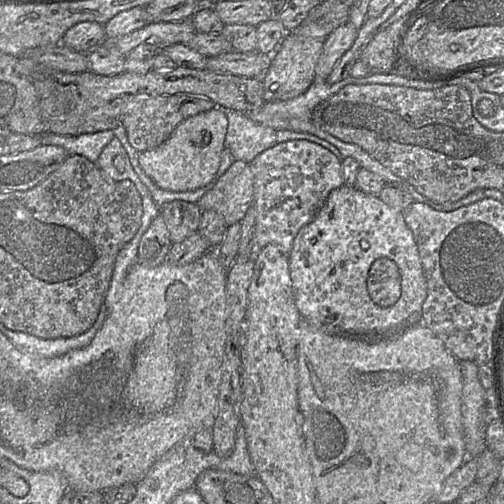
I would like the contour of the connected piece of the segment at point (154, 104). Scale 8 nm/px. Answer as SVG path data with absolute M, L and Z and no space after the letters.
M139 94L129 97L123 103L120 125L126 131L129 144L138 152L149 151L163 144L184 120L216 105L206 97L188 94L151 96Z

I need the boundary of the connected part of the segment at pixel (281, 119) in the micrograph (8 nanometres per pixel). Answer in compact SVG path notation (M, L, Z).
M392 71L388 74L370 74L369 76L362 78L354 78L349 76L348 78L333 84L329 84L327 81L313 82L313 84L306 92L295 98L285 101L265 102L260 108L248 114L243 114L223 107L218 107L226 115L228 119L228 128L225 138L225 148L230 150L235 161L240 160L250 164L256 157L261 155L263 152L270 150L279 144L279 131L295 131L301 133L309 133L334 145L340 151L344 158L353 158L359 163L361 168L369 170L375 173L376 175L380 176L386 182L386 184L400 184L403 187L403 189L411 195L414 202L425 204L436 211L451 212L463 206L467 206L474 202L480 201L486 197L483 191L484 189L477 189L456 202L447 202L442 204L435 203L421 195L412 185L393 174L388 168L384 167L378 161L373 159L366 151L364 151L359 146L355 144L345 143L339 140L338 138L332 136L331 134L327 133L326 131L320 129L319 127L316 127L313 123L314 109L326 100L328 100L330 97L338 93L345 86L353 84L395 85L410 87L417 90L421 90L423 88L437 89L445 86L453 86L450 84L450 80L437 82L419 81L412 78L407 78L403 75L397 75L395 72Z

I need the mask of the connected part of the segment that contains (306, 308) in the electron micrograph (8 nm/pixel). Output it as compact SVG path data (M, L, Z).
M342 185L330 192L313 221L300 229L288 256L289 269L296 306L302 318L308 322L311 327L328 334L353 336L350 338L372 342L375 337L387 337L389 334L397 332L398 329L402 329L403 327L423 324L421 309L427 296L426 279L423 273L417 244L412 232L404 222L403 213L404 212L387 206L378 196L364 193L355 186Z

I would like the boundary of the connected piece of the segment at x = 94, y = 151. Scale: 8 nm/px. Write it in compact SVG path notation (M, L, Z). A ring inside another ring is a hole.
M101 131L78 136L44 133L41 137L41 146L59 146L69 155L81 156L90 162L96 162L104 147L113 138L112 131Z

